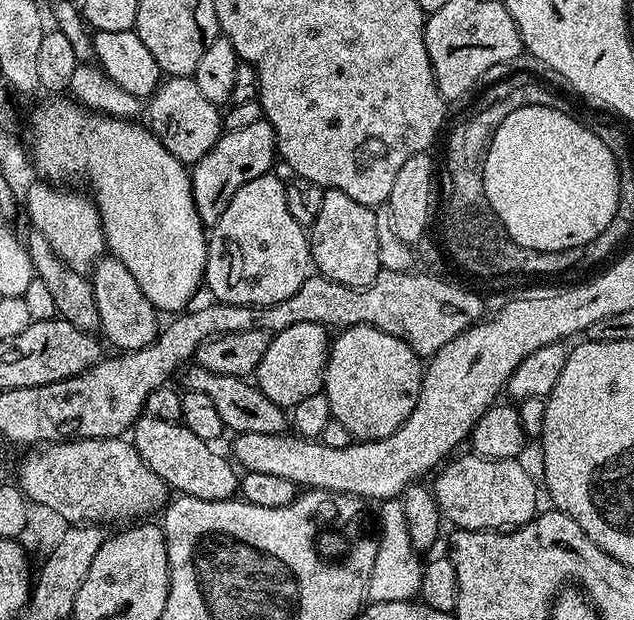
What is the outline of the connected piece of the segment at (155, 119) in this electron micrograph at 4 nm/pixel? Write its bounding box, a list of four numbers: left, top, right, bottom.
[146,77,223,163]

